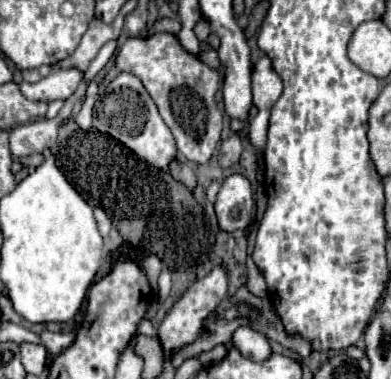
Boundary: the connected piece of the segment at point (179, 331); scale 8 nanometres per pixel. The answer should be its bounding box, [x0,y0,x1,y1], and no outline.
[157,266,229,358]

